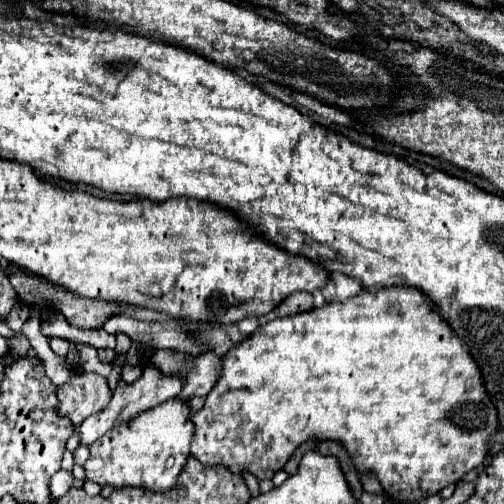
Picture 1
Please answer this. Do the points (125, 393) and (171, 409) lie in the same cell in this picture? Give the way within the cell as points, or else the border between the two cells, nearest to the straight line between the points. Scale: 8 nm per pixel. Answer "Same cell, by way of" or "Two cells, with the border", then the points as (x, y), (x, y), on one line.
Two cells, with the border (135, 417), (140, 415), (140, 412), (148, 411), (150, 408), (158, 406), (158, 404), (163, 404), (166, 400), (180, 396)

